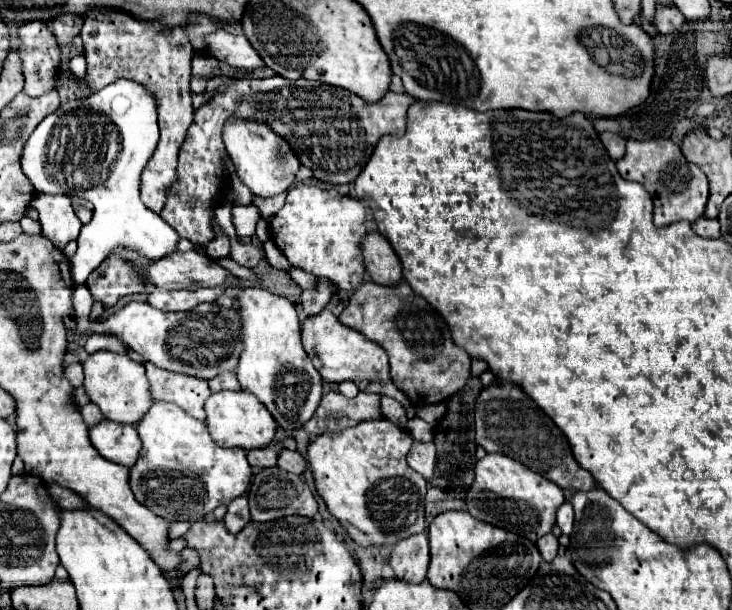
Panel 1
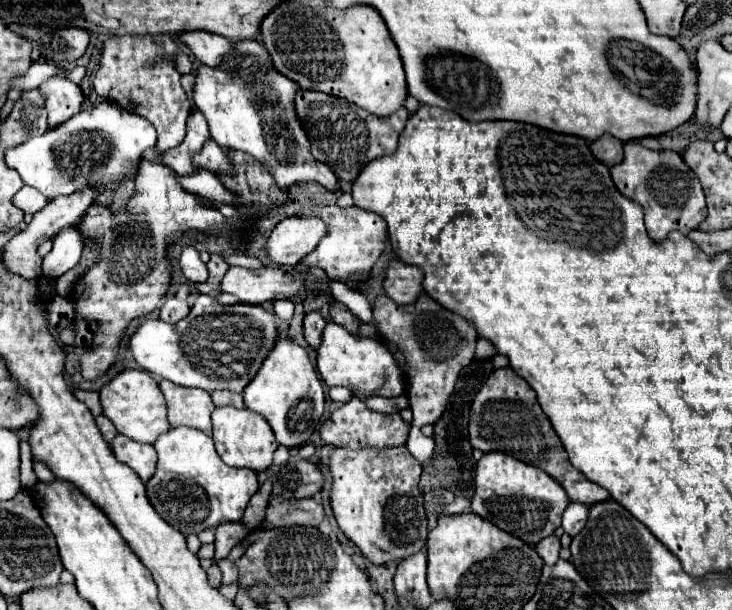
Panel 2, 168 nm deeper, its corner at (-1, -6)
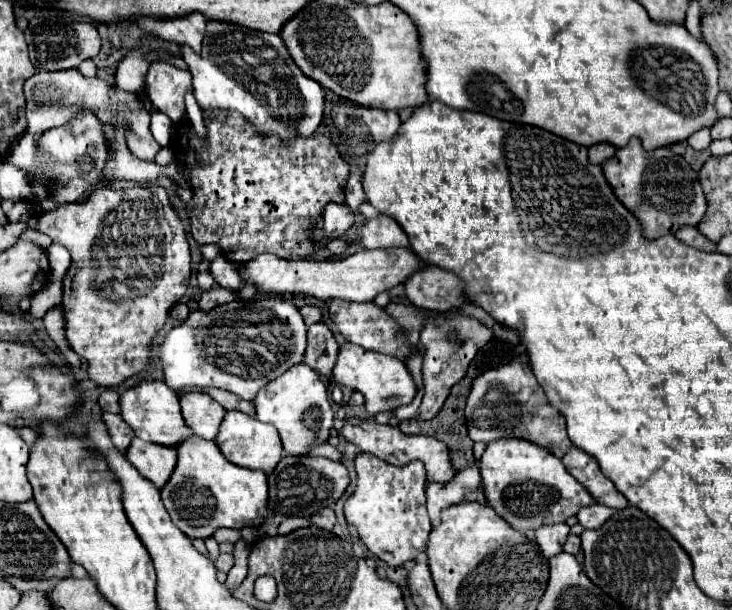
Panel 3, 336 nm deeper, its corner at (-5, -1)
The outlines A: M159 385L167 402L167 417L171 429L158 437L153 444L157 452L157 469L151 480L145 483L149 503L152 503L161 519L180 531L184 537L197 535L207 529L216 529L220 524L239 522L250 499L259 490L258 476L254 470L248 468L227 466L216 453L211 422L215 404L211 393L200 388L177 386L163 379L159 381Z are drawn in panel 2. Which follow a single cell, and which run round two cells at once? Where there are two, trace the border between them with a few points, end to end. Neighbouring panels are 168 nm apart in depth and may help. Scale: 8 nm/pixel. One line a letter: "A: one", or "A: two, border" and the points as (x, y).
A: two, border (171, 428), (188, 425), (211, 436)

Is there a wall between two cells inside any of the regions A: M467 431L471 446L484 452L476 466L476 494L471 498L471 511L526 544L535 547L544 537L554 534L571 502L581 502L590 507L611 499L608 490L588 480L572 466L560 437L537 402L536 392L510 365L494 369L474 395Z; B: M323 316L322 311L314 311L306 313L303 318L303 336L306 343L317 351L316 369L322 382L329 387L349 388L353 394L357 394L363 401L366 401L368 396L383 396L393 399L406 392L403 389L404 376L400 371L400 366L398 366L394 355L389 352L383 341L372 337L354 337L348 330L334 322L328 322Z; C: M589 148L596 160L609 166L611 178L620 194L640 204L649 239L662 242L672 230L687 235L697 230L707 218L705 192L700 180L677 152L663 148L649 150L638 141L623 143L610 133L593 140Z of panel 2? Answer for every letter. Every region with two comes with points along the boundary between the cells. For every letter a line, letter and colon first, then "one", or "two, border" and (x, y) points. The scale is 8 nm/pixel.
A: two, border (484, 453), (501, 451), (539, 467), (558, 482), (571, 501)
B: two, border (327, 321), (320, 336), (319, 348), (316, 350)
C: two, border (624, 143), (622, 159), (609, 167)

